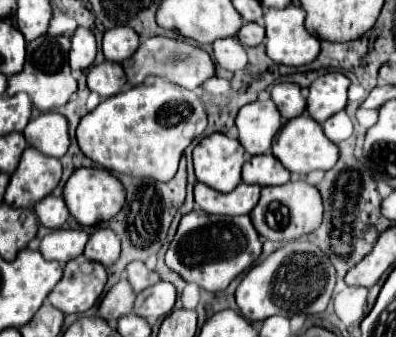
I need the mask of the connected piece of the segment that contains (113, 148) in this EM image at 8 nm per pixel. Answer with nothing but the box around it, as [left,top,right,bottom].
[76,77,206,181]

